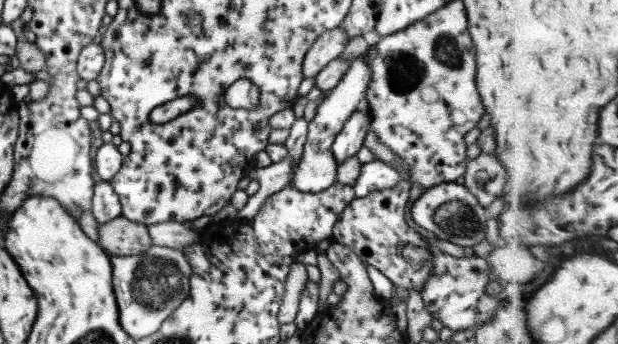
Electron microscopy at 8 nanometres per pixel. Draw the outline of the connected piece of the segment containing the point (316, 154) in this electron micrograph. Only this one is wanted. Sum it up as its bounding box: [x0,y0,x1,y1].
[291,55,370,193]

